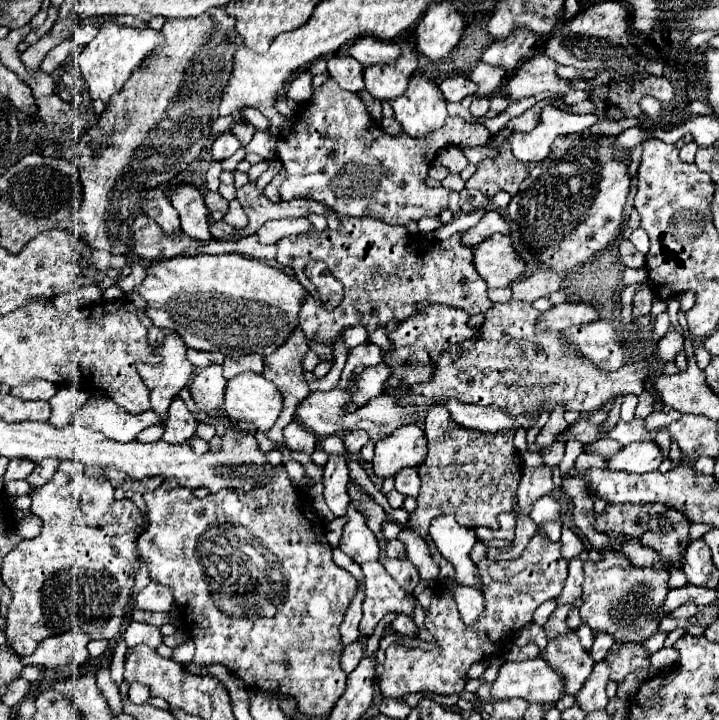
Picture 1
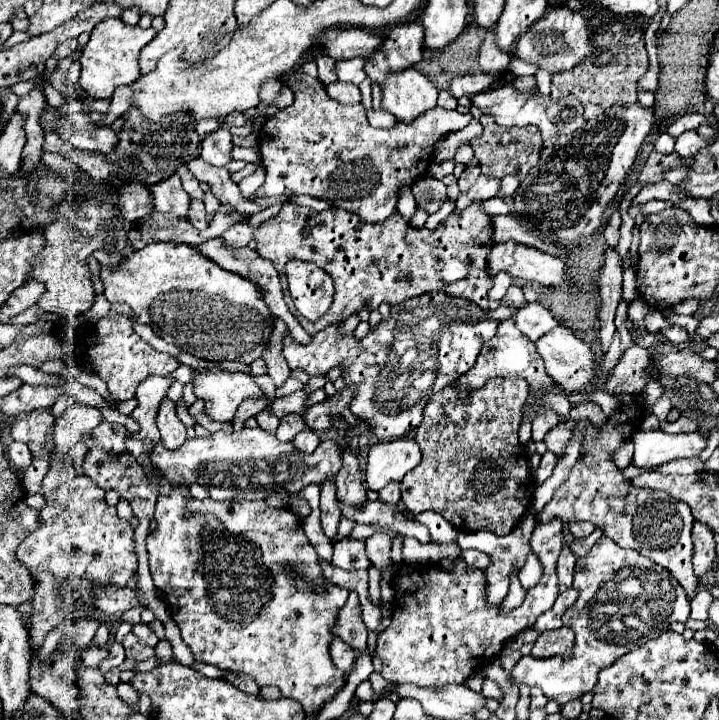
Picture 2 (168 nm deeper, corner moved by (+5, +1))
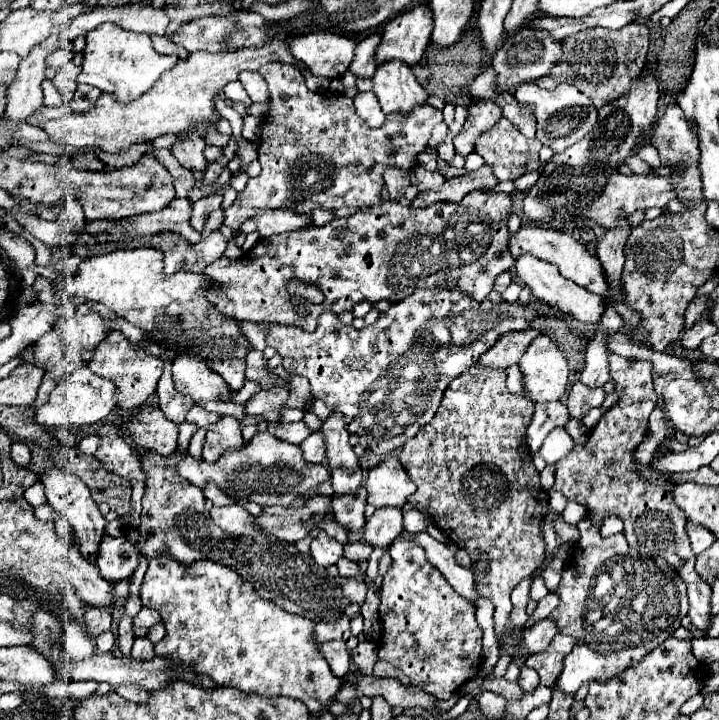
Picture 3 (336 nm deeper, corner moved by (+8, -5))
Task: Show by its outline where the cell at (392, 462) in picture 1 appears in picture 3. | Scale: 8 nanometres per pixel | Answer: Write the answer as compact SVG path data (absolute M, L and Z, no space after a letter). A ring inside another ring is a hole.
M396 455L386 457L376 465L366 481L368 503L380 507L404 507L408 497L416 491L416 485L404 473L404 467Z

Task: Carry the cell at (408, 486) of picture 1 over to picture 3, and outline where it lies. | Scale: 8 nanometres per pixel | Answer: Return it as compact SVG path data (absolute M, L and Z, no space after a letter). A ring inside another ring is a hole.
M382 507L378 509L364 527L364 543L374 549L388 549L392 541L402 533L402 509Z

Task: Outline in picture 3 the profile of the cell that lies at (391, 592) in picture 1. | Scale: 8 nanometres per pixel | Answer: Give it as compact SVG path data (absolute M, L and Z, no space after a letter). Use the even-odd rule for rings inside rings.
M342 615L336 621L320 621L314 627L314 639L320 641L332 641L332 639L340 639L346 643L348 649L354 649L358 645L358 639L350 633L350 617Z

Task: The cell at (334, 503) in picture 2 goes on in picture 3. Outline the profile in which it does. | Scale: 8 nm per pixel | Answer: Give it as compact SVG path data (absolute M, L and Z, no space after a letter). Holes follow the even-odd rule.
M320 533L310 547L310 555L316 561L316 565L330 567L342 557L342 545L334 539L330 539L326 533Z

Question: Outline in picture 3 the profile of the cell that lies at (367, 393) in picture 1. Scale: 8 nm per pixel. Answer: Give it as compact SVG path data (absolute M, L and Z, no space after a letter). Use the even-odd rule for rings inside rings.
M298 421L298 423L280 423L280 427L276 429L274 435L278 439L282 439L282 441L292 443L292 445L300 445L310 435L310 429L306 427L304 421Z

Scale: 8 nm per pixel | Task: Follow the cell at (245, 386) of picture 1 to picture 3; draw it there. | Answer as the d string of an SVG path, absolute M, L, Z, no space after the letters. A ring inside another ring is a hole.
M178 353L174 357L172 379L176 389L194 401L218 401L228 399L230 395L224 379L210 371L204 361L192 353Z

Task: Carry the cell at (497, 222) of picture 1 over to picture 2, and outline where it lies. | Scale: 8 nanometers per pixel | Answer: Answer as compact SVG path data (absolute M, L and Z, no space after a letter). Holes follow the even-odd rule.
M493 215L491 217L493 223L493 241L517 241L523 245L531 245L537 247L541 251L547 251L549 255L557 255L557 257L565 257L567 251L561 243L547 243L539 237L533 237L525 227L519 225L519 221L513 215Z

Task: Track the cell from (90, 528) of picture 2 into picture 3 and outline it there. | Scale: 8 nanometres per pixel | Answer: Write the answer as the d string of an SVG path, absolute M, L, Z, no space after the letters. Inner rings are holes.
M102 537L96 567L106 581L122 581L132 577L138 567L138 549L126 537Z

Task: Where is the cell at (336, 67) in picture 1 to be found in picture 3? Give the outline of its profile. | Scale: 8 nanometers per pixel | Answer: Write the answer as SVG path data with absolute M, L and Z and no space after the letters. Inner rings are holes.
M374 33L374 35L368 35L364 37L358 45L356 45L356 55L354 55L354 61L350 65L350 71L356 75L356 77L366 77L370 79L378 67L378 61L376 61L376 47L380 45L380 35Z

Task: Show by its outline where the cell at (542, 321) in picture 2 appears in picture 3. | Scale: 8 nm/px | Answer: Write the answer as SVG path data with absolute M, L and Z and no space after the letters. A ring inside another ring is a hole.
M534 329L506 333L490 351L480 357L478 365L482 369L506 369L510 365L518 365L518 359L524 355L536 335L538 333Z

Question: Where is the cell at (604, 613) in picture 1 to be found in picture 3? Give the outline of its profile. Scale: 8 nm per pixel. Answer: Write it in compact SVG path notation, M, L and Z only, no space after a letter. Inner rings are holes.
M586 517L578 525L580 539L578 547L570 555L570 567L564 569L560 585L554 589L554 593L560 597L558 607L552 611L552 619L556 621L556 627L560 633L576 637L576 645L572 653L564 659L564 671L562 679L558 679L556 687L564 693L576 693L580 685L590 681L608 681L616 673L622 673L624 669L636 665L646 653L650 653L654 647L658 647L662 641L666 641L678 627L680 619L688 613L688 599L686 599L686 585L684 579L672 569L662 557L642 559L638 553L630 549L626 543L624 533L602 537L600 529L592 525L592 519ZM644 593L644 605L640 613L634 613L630 609L630 599Z

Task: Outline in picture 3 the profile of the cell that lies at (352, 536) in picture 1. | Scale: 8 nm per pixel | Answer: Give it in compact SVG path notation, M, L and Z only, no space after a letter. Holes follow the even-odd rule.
M342 557L336 565L338 565L338 569L340 569L340 575L342 575L342 577L346 577L346 579L348 579L348 577L358 575L358 571L360 571L360 569L358 569L358 563L348 561L346 557Z

